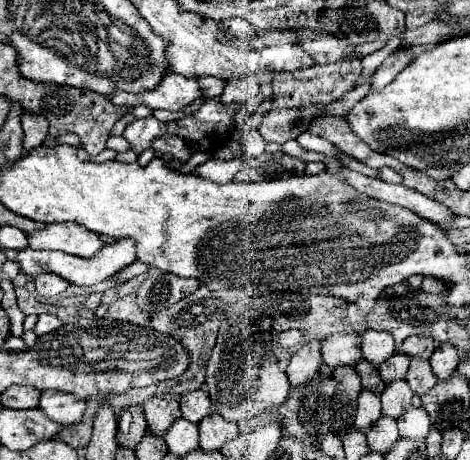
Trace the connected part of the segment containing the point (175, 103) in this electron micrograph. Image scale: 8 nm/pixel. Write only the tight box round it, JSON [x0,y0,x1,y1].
[109,72,203,110]

